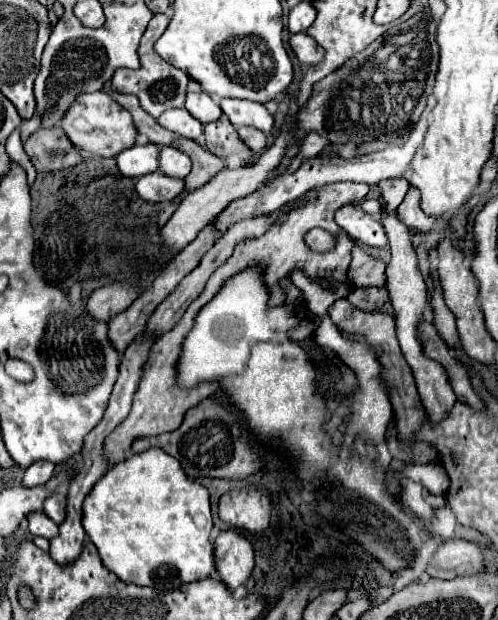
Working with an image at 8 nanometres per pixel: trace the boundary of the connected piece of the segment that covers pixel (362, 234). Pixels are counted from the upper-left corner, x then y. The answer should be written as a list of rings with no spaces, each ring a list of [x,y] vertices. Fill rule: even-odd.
[[[346,204],[346,206],[338,208],[336,224],[362,246],[384,248],[388,244],[382,224],[374,216],[362,212],[362,208],[358,204]]]

